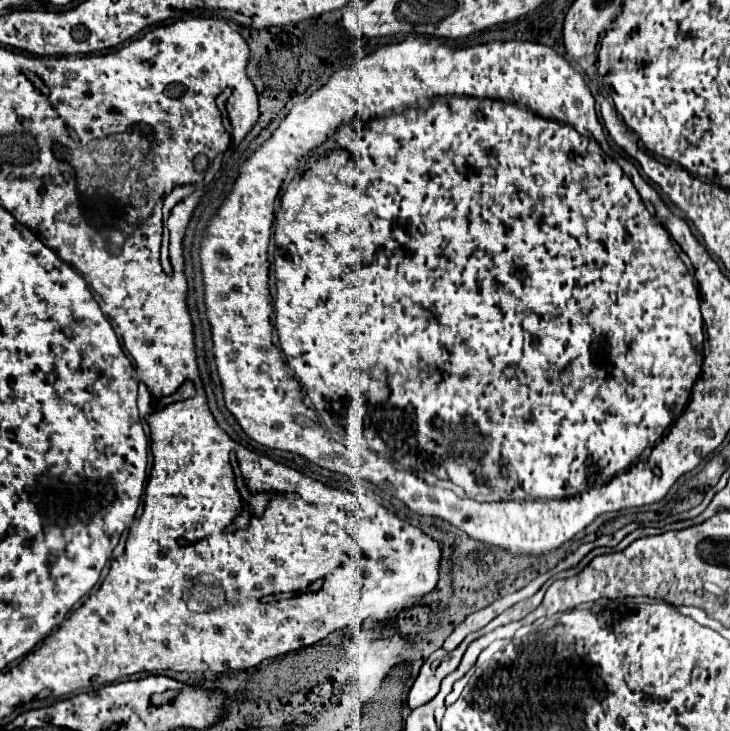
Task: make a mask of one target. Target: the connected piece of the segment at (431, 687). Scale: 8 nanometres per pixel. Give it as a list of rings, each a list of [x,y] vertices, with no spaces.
[[[463,641],[457,649],[453,649],[451,653],[449,651],[443,651],[443,649],[437,649],[421,667],[419,671],[419,677],[415,679],[411,691],[409,691],[409,707],[411,709],[417,709],[421,705],[425,705],[427,701],[431,701],[437,693],[439,693],[439,685],[441,681],[453,673],[459,663],[461,663],[461,657],[465,653],[465,649],[469,647],[471,641]]]

